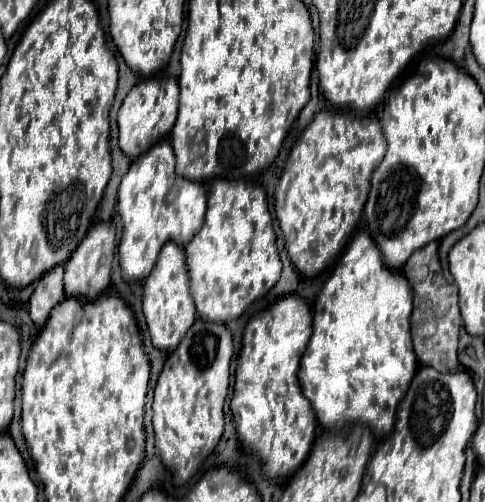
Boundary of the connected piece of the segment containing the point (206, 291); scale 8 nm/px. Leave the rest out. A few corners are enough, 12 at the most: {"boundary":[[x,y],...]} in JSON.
{"boundary":[[213,181],[185,247],[197,315],[239,319],[281,275],[265,193]]}

